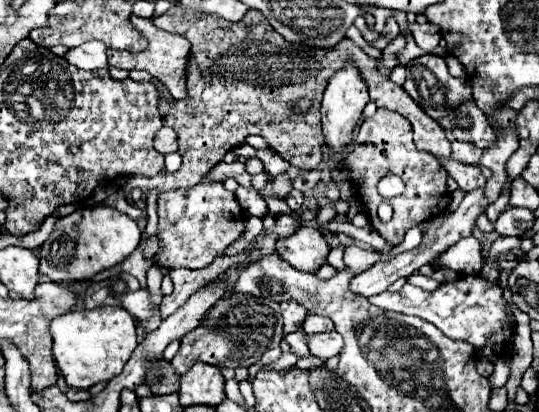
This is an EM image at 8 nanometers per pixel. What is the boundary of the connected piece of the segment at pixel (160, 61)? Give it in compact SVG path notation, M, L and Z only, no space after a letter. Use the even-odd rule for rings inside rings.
M131 16L131 24L143 32L143 36L147 38L149 46L143 52L107 52L109 56L109 64L115 68L123 68L123 70L147 70L149 74L153 74L161 84L165 84L169 88L169 92L173 94L173 98L181 100L183 96L187 96L185 92L185 68L187 68L187 56L189 56L189 40L183 36L175 36L169 34L161 28L157 28L149 18L139 18L139 16Z

